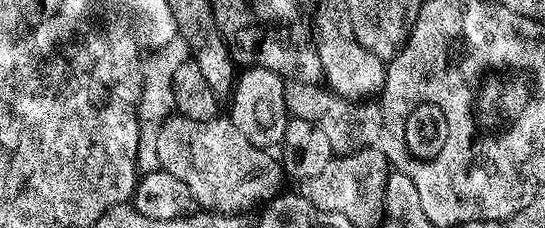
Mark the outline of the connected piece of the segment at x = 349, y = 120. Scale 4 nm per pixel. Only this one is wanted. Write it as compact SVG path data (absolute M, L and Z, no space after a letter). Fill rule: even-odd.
M285 81L285 110L290 118L298 117L315 125L327 135L334 154L346 157L360 149L370 148L373 140L381 137L381 106L377 103L348 101L345 97L320 84L311 85L302 81Z

